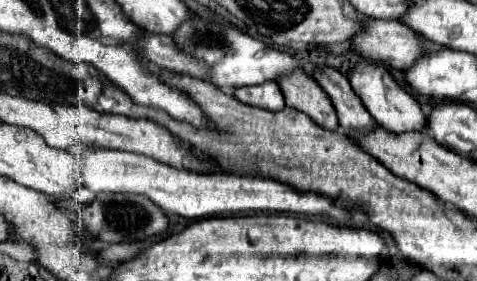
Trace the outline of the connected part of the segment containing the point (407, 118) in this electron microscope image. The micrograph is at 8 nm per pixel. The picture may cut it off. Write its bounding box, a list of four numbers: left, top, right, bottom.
[349,61,427,135]

